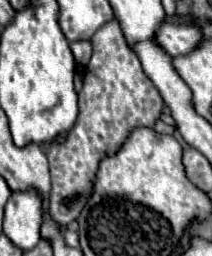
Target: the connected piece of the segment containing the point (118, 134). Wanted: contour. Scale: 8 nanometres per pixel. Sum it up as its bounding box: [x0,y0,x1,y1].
[46,19,166,227]

